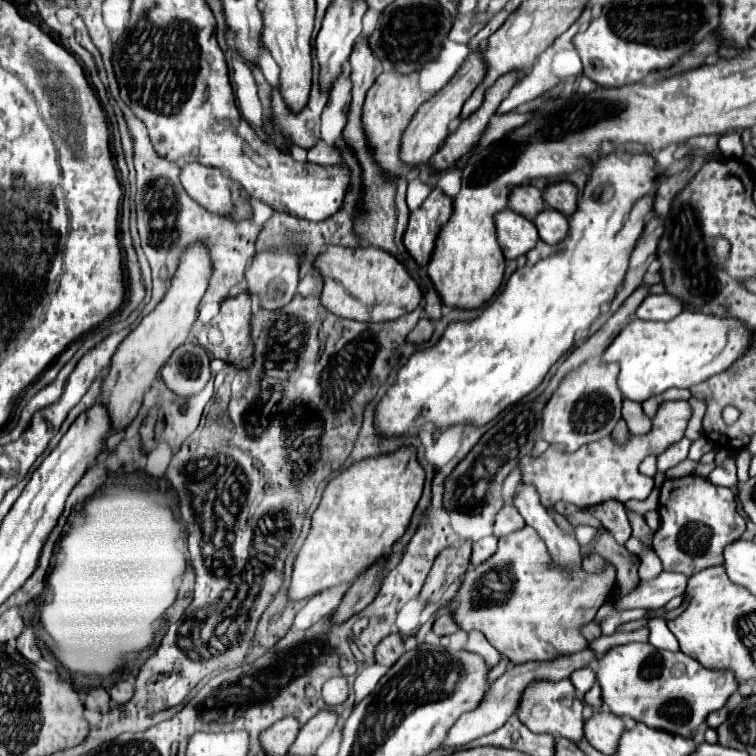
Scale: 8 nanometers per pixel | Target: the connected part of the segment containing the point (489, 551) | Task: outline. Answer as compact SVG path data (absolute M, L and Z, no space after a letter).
M488 535L488 537L482 537L480 541L476 541L472 545L472 565L480 565L484 563L488 557L492 557L496 553L496 543L498 539L494 535Z

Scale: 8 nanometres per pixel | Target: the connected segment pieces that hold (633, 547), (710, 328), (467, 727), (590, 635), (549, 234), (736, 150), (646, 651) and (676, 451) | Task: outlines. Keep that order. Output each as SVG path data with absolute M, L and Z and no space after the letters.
M630 537L626 543L626 549L640 559L640 579L652 579L662 571L660 559L656 557L654 549L646 541Z
M682 311L668 323L634 319L616 335L600 361L606 365L618 363L618 387L622 397L642 403L666 389L684 389L726 371L740 355L744 355L748 337L750 331L744 329L740 321Z
M584 649L584 651L574 653L574 655L560 655L560 657L552 659L552 661L528 661L528 663L522 663L522 665L514 665L512 669L508 669L500 679L496 679L490 685L488 693L484 695L484 701L480 701L480 705L476 709L464 713L456 721L456 725L452 725L452 729L448 731L448 737L440 743L440 749L462 747L462 745L466 745L466 743L470 743L470 741L474 741L474 739L478 739L482 735L488 735L488 733L500 729L508 721L508 717L516 711L516 705L520 701L520 695L524 691L524 685L528 685L530 681L540 679L540 677L542 679L548 679L548 681L560 681L564 677L570 677L572 671L588 665L588 661L592 657L594 657L594 653L588 651L588 649Z
M590 621L590 623L582 625L582 627L580 627L580 633L582 633L582 637L584 637L586 641L598 639L598 637L602 635L602 631L600 631L600 621Z
M544 209L534 219L534 225L538 229L540 239L548 245L560 243L564 237L568 237L568 231L570 231L568 219L560 211L554 211L554 209Z
M740 133L722 135L720 141L718 141L718 147L720 147L722 155L730 157L730 159L740 159L742 153L744 153L744 147L742 147L742 141L740 141Z
M628 643L618 645L606 651L598 661L596 681L602 687L602 701L610 707L610 711L618 717L632 717L634 721L640 721L648 727L662 729L674 735L688 737L690 729L696 729L700 723L704 723L706 715L714 709L722 709L728 701L728 697L738 689L738 681L732 671L720 671L720 669L706 669L696 659L686 657L684 653L672 653L652 647L650 643Z
M682 439L682 441L678 441L676 445L670 445L662 455L658 455L658 473L666 473L668 469L672 469L672 467L676 467L680 461L684 461L686 459L686 455L688 455L688 447L690 447L690 439Z

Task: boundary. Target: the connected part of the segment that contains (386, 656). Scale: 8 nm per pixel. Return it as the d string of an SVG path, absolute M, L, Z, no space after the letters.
M398 633L398 635L386 637L386 639L380 641L380 645L374 651L374 659L376 659L378 665L390 667L400 659L402 653L404 653L404 645L402 645L402 635Z

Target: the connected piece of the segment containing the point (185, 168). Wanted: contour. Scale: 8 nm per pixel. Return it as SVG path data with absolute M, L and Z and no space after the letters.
M200 163L182 165L180 183L194 201L214 213L228 213L232 219L246 219L252 215L252 205L248 197L242 195L242 187L224 177L216 167Z

